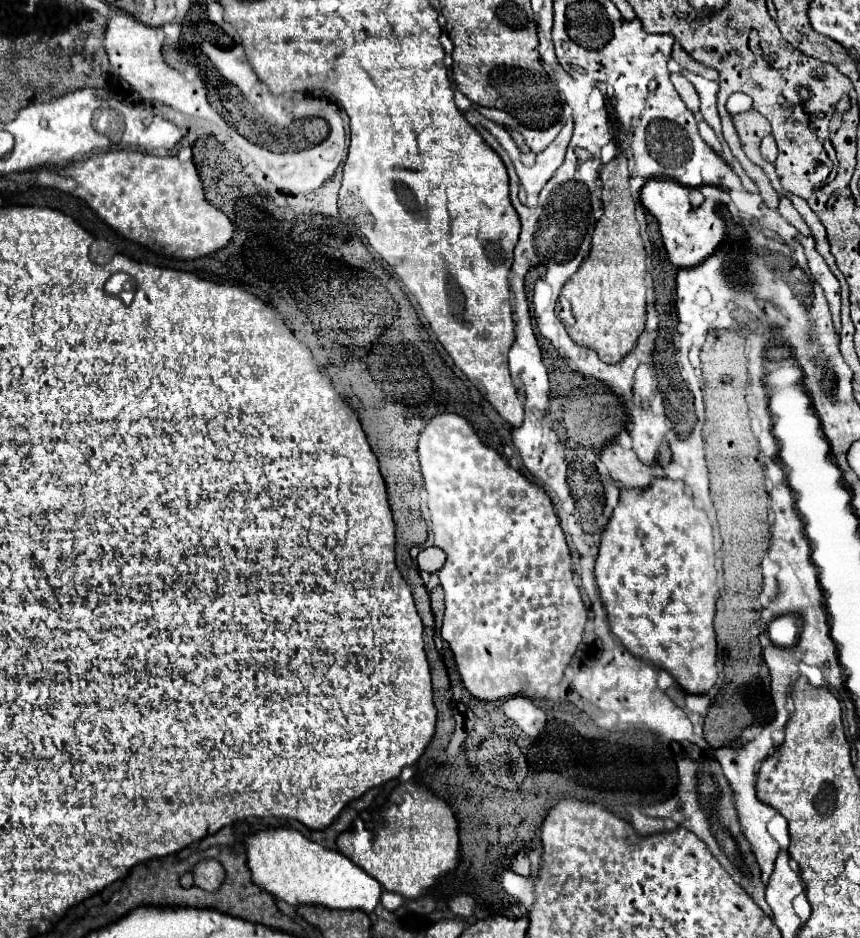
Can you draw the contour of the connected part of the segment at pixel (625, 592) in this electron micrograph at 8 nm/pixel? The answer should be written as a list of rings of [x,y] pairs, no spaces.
[[[657,478],[649,488],[621,488],[619,506],[601,534],[595,580],[603,598],[611,632],[623,646],[647,662],[667,670],[689,694],[707,692],[717,680],[717,644],[713,630],[717,600],[717,570],[709,518],[693,504],[683,482]]]

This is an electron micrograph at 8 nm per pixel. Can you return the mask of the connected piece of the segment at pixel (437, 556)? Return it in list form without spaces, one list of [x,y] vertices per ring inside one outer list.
[[[429,546],[421,550],[417,556],[417,566],[419,570],[425,570],[425,572],[437,572],[443,564],[445,564],[445,552],[437,546]]]

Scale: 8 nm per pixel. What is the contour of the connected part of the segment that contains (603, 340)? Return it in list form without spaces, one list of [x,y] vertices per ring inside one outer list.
[[[619,152],[609,164],[603,164],[599,178],[603,184],[603,216],[597,220],[589,256],[583,260],[579,272],[563,286],[561,294],[573,308],[575,324],[569,326],[573,342],[595,350],[603,362],[615,364],[633,350],[645,326],[645,250],[629,192],[625,154]]]

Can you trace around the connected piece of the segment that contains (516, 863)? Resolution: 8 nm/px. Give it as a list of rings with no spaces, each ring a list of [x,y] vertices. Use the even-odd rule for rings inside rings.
[[[520,850],[517,856],[513,858],[509,869],[513,870],[517,874],[529,876],[531,870],[531,863],[528,857],[528,853],[525,850]]]

